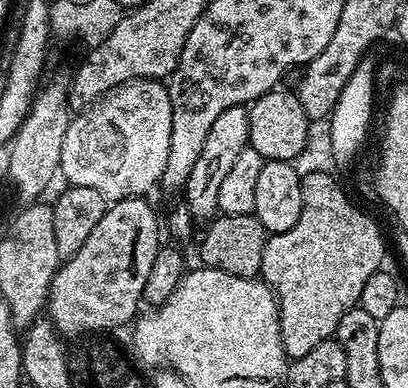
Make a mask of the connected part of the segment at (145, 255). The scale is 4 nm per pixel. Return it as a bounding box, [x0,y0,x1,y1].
[46,197,162,336]

